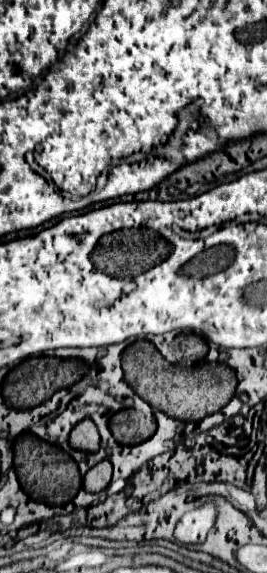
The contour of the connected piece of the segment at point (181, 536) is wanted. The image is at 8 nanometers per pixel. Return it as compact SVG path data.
M206 504L200 506L194 512L188 512L182 516L182 520L176 524L176 540L180 540L182 544L200 544L206 540L208 530L212 528L212 520L214 520L214 506Z

